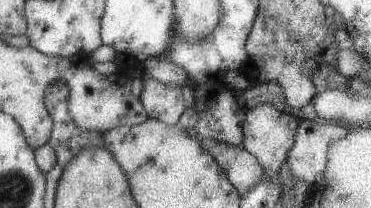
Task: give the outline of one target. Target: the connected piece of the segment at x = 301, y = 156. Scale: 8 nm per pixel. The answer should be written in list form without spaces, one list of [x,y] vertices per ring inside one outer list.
[[[324,118],[297,121],[292,143],[287,149],[285,161],[293,180],[320,183],[327,160],[330,142],[346,135],[342,126],[328,123]]]

